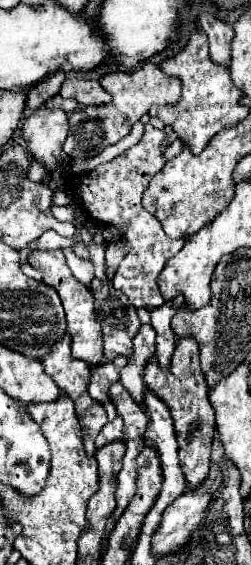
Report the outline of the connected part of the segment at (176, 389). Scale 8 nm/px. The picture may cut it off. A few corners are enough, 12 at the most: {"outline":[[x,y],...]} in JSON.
{"outline":[[181,338],[171,366],[149,362],[145,386],[171,412],[193,490],[211,466],[215,410],[199,346]]}

